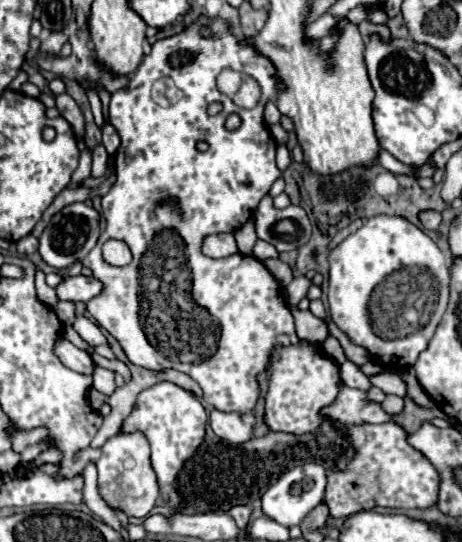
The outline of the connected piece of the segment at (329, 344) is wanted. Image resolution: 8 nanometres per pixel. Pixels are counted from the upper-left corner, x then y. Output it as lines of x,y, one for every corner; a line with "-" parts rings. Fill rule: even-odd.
328,336
328,338
324,340
322,348
324,348
324,352
326,352
330,358
334,358
338,364
342,364
342,362
346,360
346,356
344,356
344,348
340,346
340,342
338,342
334,336

